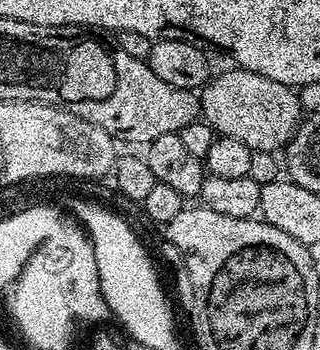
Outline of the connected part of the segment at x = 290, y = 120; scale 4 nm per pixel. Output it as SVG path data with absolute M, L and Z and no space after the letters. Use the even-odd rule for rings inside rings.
M231 67L225 73L211 78L199 90L203 120L207 121L217 134L246 143L254 151L276 153L283 150L292 140L297 125L302 120L302 108L295 88L274 83L266 75L254 75L239 67Z

